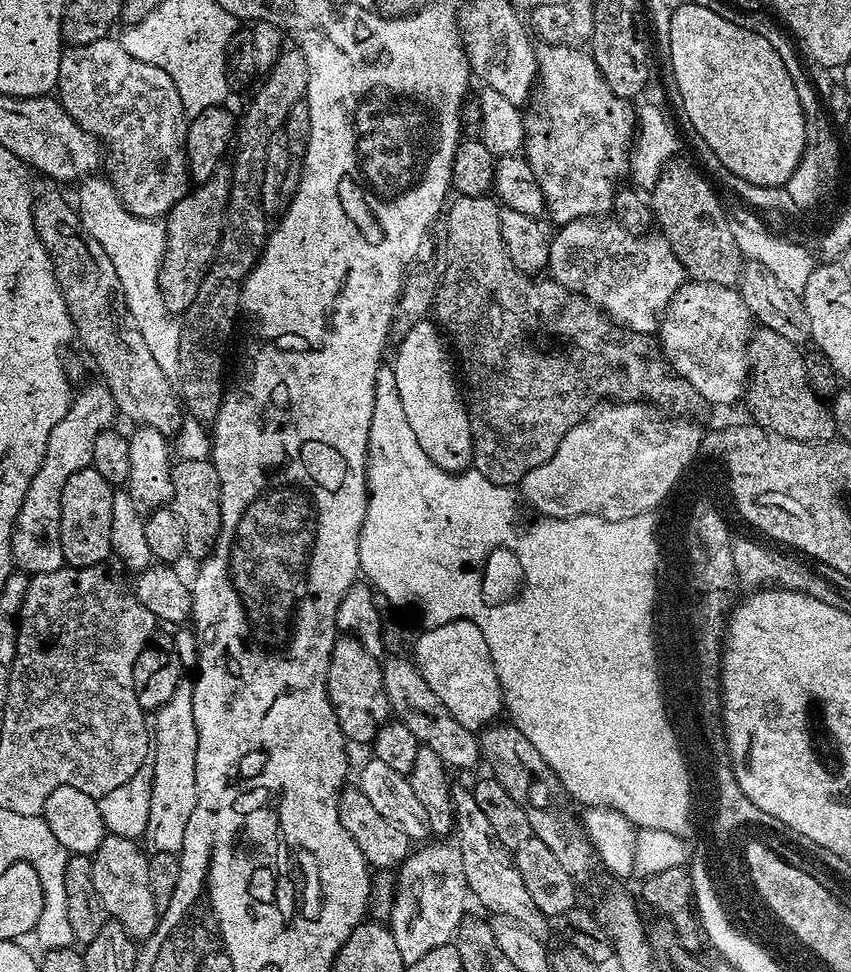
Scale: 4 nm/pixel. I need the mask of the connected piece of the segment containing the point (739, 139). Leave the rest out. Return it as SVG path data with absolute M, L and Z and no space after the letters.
M689 2L675 9L666 49L672 59L672 76L676 79L684 112L697 132L695 135L706 142L711 155L726 170L758 187L775 190L779 184L780 187L787 185L808 144L808 117L799 101L794 78L790 78L790 70L786 70L786 62L782 62L770 42L766 42L762 34L722 18L722 14Z

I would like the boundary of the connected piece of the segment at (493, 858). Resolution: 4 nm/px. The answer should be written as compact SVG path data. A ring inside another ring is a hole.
M452 784L452 811L454 813L454 838L458 843L462 865L465 870L469 893L480 899L489 913L508 915L526 930L536 936L543 937L550 924L549 917L540 913L534 906L534 898L530 898L530 890L526 890L526 882L522 882L522 874L518 874L513 853L500 843L498 834L494 834L494 826L482 810L478 810L478 802L474 802L471 787Z

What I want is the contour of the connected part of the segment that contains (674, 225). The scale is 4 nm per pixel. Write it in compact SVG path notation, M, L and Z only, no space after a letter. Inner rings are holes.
M684 164L666 167L659 183L651 187L650 203L659 231L670 242L678 262L682 262L685 273L695 283L727 288L740 284L746 264L731 233L729 213L724 213L715 190L694 169Z

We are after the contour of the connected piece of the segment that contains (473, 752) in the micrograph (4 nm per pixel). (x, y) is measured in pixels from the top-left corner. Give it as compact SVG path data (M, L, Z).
M392 654L382 664L386 698L391 715L402 721L408 730L413 731L423 747L434 750L447 767L455 770L455 768L472 768L476 763L479 765L482 757L477 733L471 728L462 726L454 718L454 714L450 714L450 710L442 706L438 694L434 694L434 690L426 686L426 678L422 678L415 663L411 659L403 660L404 658L403 655Z

